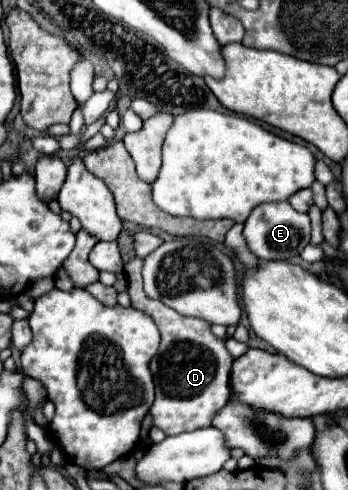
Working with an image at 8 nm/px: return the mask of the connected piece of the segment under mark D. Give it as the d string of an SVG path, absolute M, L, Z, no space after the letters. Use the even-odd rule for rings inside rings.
M134 258L124 266L124 274L128 278L128 296L130 304L136 310L146 312L158 326L162 334L162 342L158 354L150 362L150 370L154 374L156 384L156 400L152 406L154 426L162 428L168 436L176 436L180 432L196 430L202 426L210 426L212 414L224 406L230 396L230 368L232 358L224 346L224 340L218 340L210 332L210 324L200 318L186 318L176 310L164 306L160 300L152 300L142 290L140 278L142 260Z

